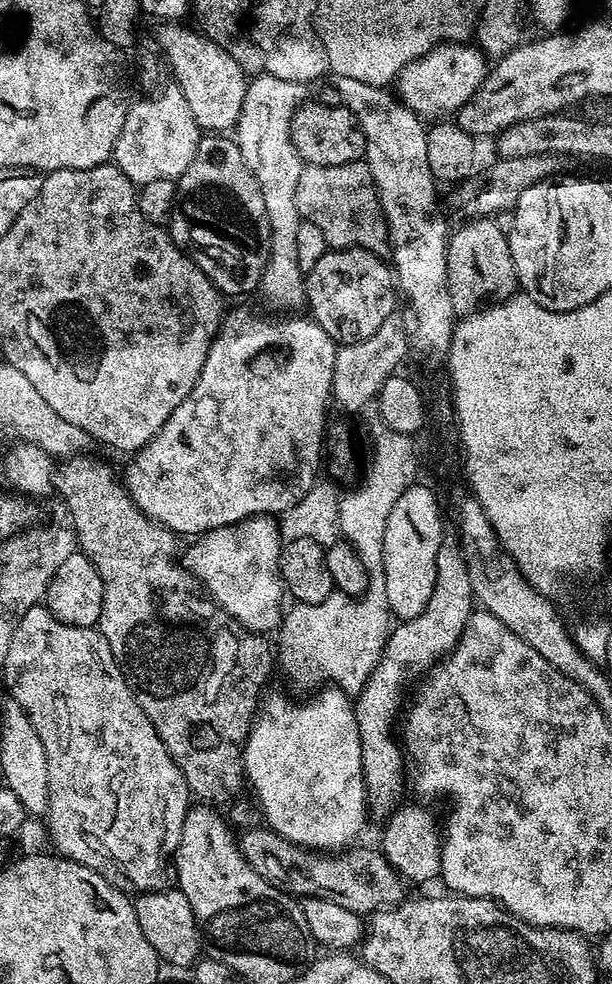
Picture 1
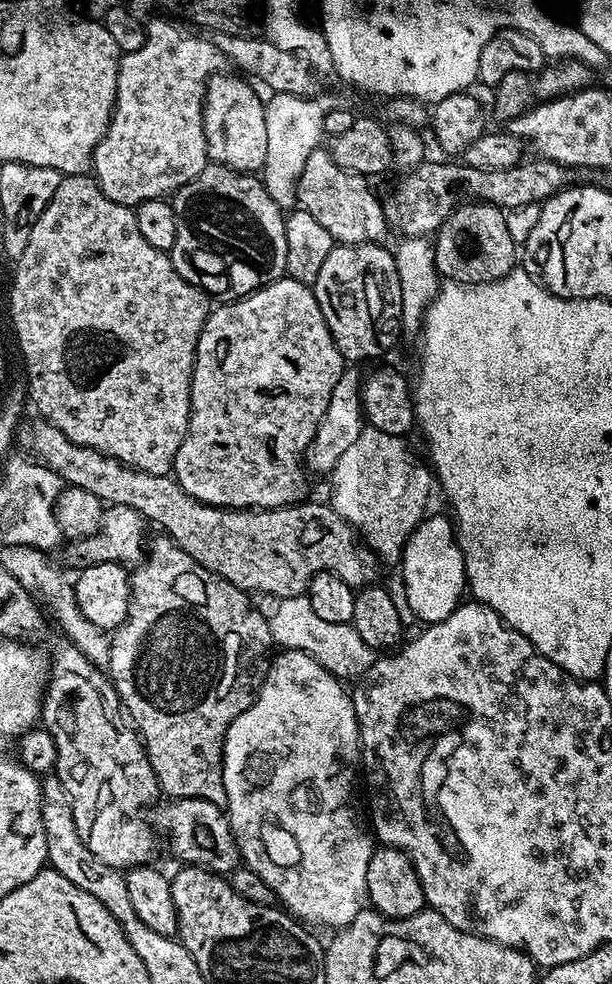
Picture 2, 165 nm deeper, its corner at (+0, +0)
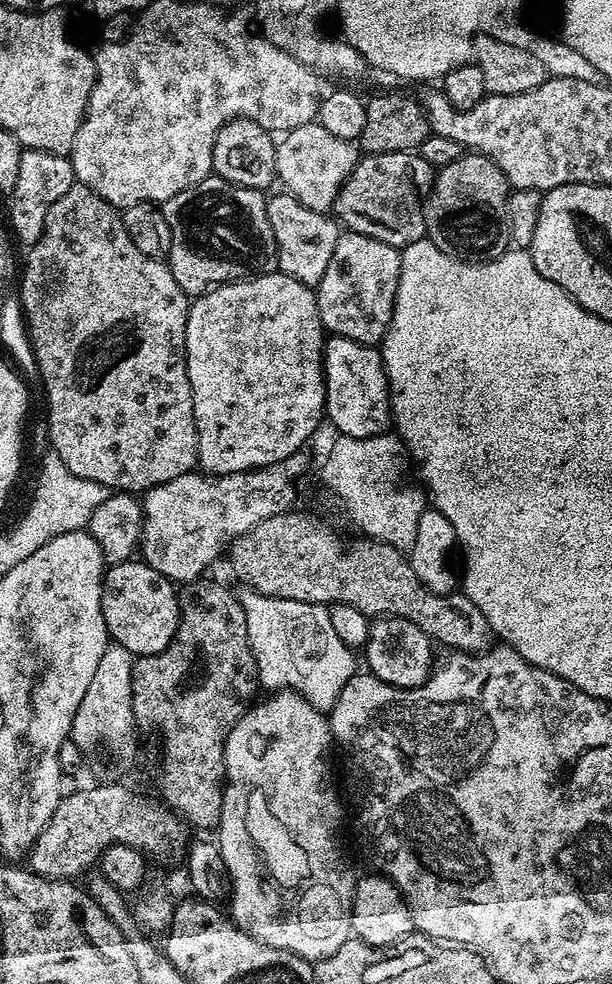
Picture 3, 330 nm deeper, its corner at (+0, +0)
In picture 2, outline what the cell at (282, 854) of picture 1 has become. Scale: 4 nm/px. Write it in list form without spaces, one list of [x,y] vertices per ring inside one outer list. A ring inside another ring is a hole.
[[[202,798],[169,799],[153,816],[150,822],[161,837],[168,839],[168,848],[184,866],[206,868],[217,874],[231,874],[241,867],[240,851],[228,825],[227,811],[214,802],[206,802]],[[164,835],[164,836],[163,836]]]

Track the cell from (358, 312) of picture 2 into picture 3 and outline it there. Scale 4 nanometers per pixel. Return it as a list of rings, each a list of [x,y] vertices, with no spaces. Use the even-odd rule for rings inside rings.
[[[345,231],[334,246],[330,266],[314,290],[318,314],[331,335],[345,336],[359,344],[376,346],[388,332],[400,277],[401,249],[366,234]]]

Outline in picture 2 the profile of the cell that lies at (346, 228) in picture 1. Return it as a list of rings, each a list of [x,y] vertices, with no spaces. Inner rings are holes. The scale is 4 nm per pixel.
[[[327,147],[315,148],[302,166],[302,178],[298,178],[296,199],[299,207],[314,214],[319,224],[330,230],[336,244],[378,244],[390,232],[388,220],[384,217],[381,197],[372,193],[369,177],[348,172],[334,162]]]

